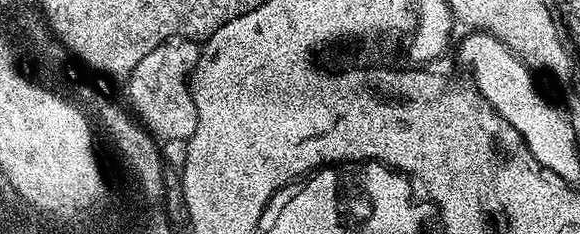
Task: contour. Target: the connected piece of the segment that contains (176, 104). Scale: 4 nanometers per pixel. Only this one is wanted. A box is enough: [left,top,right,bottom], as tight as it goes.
[125,38,199,143]

